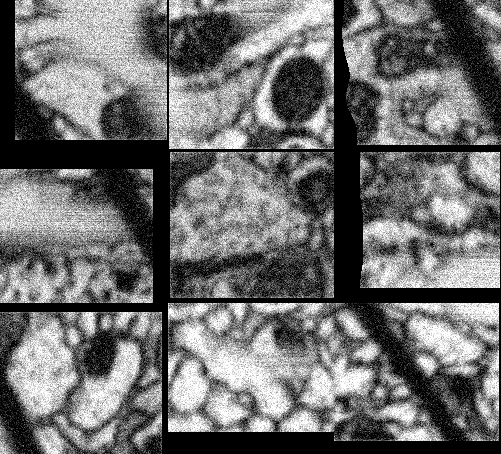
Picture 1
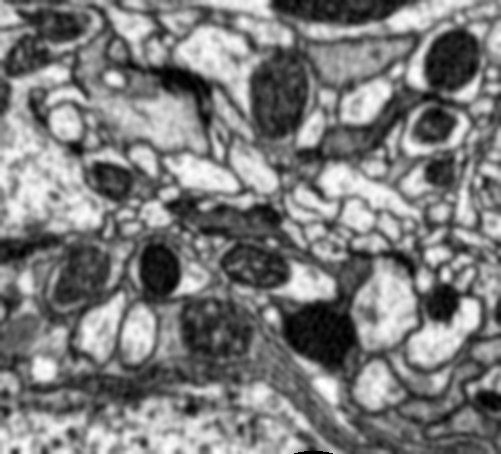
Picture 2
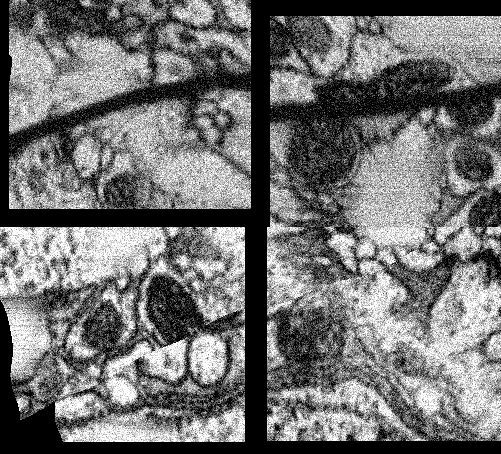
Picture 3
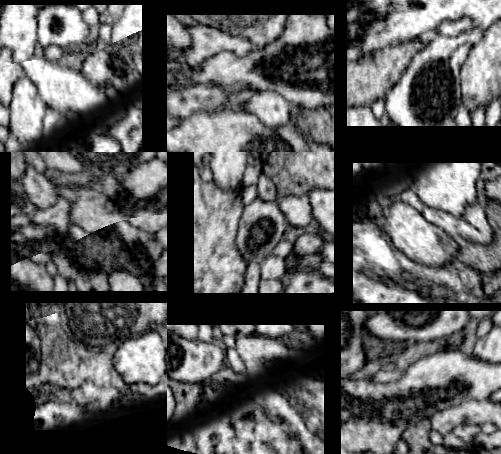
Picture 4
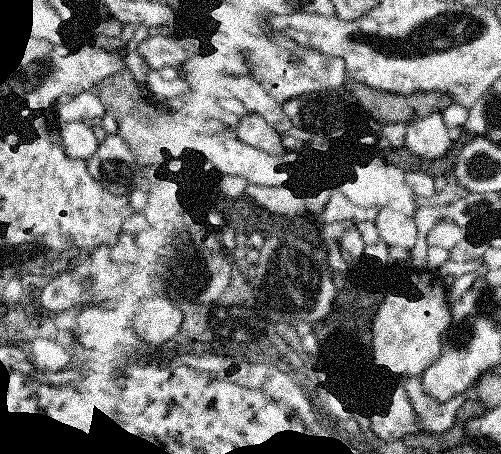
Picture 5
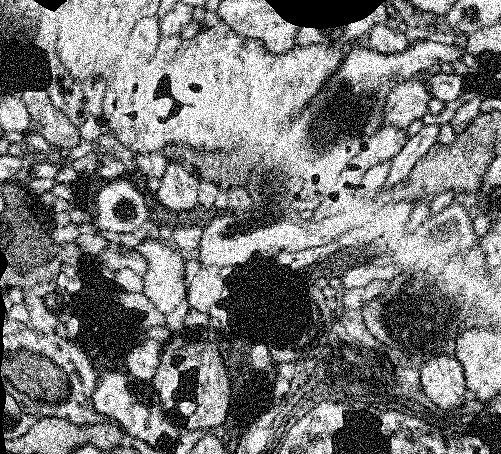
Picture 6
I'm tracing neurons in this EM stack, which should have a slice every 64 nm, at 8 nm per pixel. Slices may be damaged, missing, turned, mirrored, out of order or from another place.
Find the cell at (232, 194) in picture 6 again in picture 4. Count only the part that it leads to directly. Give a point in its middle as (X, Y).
(145, 182)

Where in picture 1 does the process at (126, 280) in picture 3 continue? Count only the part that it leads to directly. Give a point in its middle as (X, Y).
(315, 244)

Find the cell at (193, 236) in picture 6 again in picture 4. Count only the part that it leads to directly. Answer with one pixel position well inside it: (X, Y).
(2, 58)

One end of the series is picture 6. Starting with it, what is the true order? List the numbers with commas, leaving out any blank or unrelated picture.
6, 5, 3, 2, 1, 4

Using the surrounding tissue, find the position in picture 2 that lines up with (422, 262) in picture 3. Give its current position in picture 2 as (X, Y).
(338, 256)

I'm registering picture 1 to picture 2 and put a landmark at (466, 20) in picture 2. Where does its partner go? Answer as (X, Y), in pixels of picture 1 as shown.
(306, 45)

